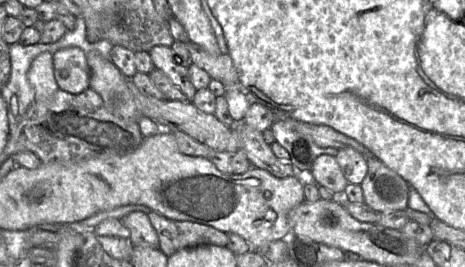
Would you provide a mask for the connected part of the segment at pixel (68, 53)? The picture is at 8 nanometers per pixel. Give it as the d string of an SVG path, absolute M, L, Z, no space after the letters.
M64 48L52 56L54 77L59 89L71 94L80 94L89 89L90 71L82 49Z

